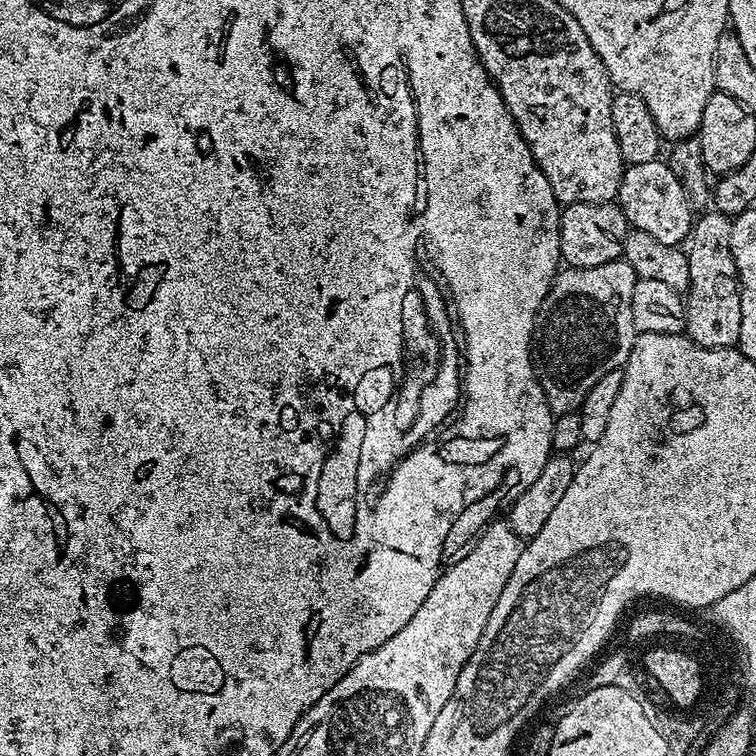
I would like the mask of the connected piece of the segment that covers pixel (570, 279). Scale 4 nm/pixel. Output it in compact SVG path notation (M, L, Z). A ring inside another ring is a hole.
M623 258L611 260L602 266L569 268L557 271L546 298L536 311L536 327L532 329L532 366L536 383L544 393L548 408L557 417L575 413L588 392L607 372L617 371L628 361L632 349L632 291L638 277ZM616 318L626 318L626 330L616 328Z

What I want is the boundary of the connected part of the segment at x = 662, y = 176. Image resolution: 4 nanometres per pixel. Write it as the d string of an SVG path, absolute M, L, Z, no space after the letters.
M663 159L627 165L624 177L620 179L618 203L635 231L650 234L651 237L658 238L658 242L680 246L693 231L694 209L688 203L682 182L674 174L671 164Z

